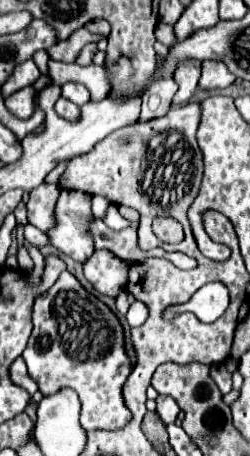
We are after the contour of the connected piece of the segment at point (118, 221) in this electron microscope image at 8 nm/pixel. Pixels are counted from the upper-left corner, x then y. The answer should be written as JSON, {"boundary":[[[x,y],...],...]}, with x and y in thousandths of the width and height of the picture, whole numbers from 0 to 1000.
{"boundary":[[[452,447],[436,452],[412,487],[420,487],[444,504],[460,504],[460,509],[484,509],[484,504],[500,504],[500,500],[524,496],[524,482],[500,482],[500,478],[468,465],[468,452],[452,452]]]}

